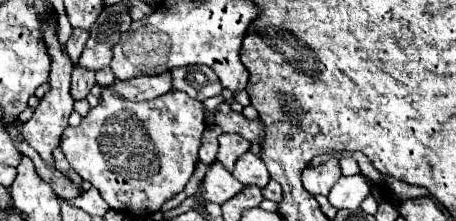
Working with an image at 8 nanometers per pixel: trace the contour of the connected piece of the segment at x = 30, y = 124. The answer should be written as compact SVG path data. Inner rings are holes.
M51 25L43 27L43 41L47 43L47 49L49 49L49 55L51 55L51 75L49 75L51 91L41 99L41 103L37 105L33 117L27 123L23 123L21 135L41 155L41 159L47 165L53 165L53 155L51 153L53 153L55 147L59 147L63 129L67 127L67 119L69 119L69 115L73 111L73 97L69 95L69 83L71 83L73 63L69 61L67 53L61 49L61 45L57 41L57 29L55 27L51 27Z

